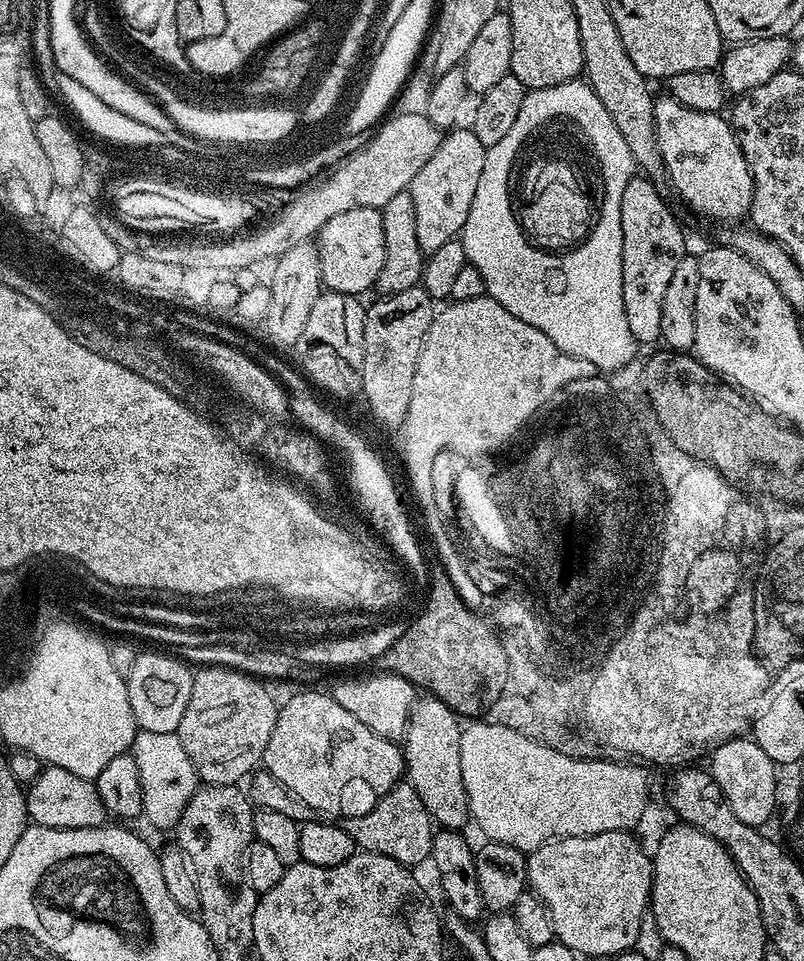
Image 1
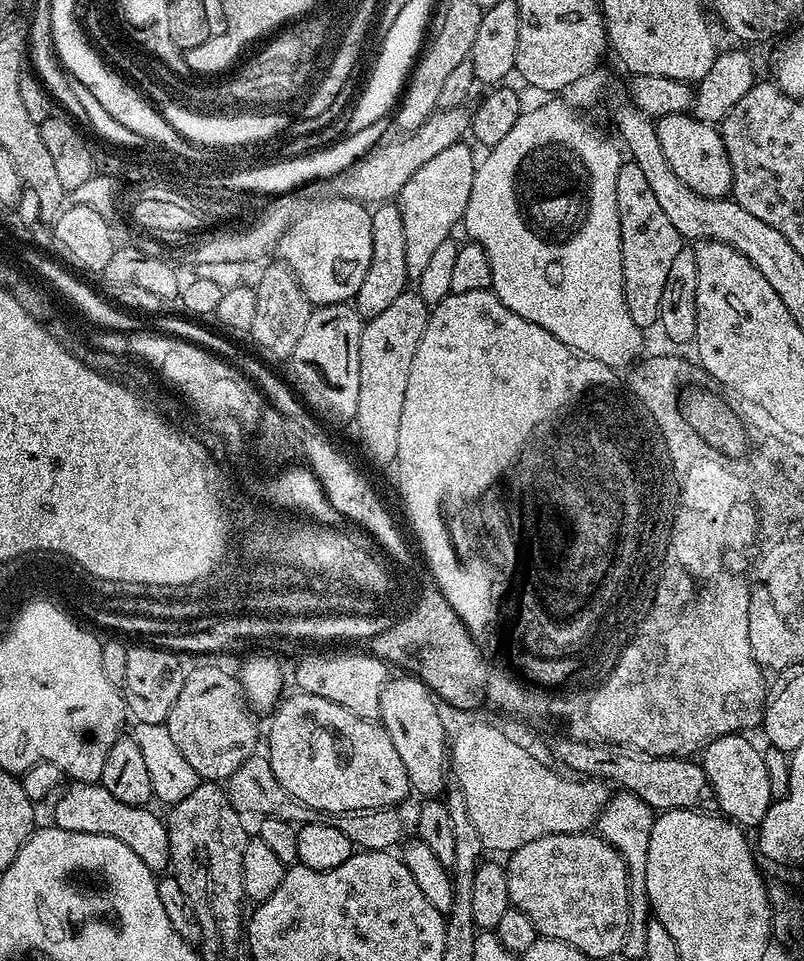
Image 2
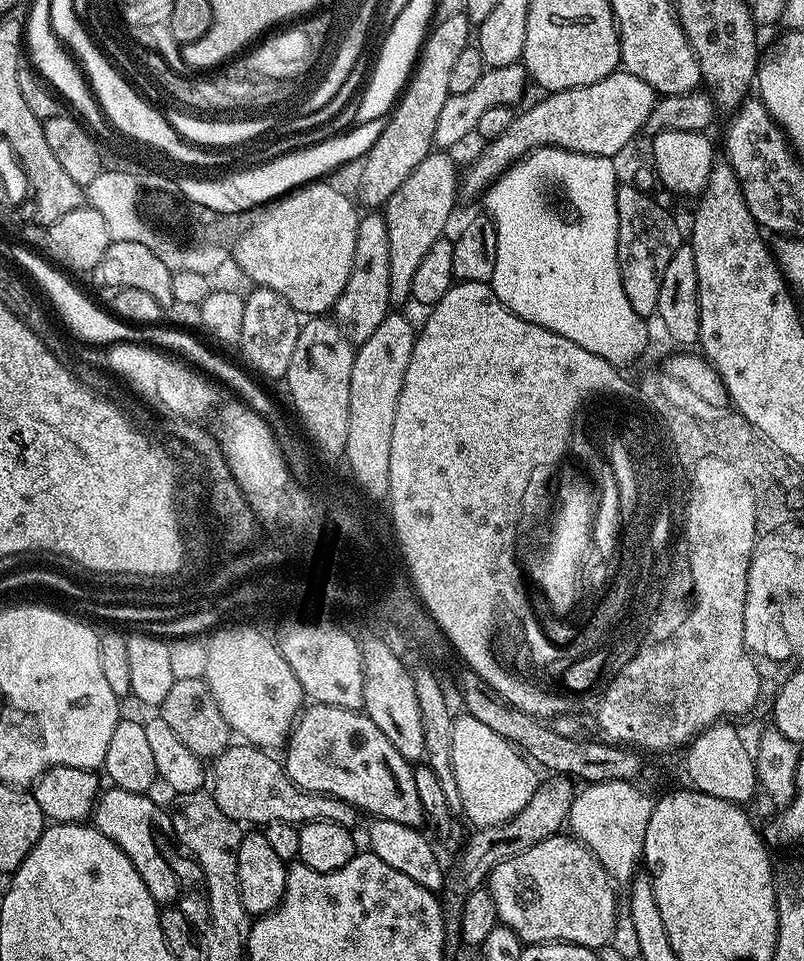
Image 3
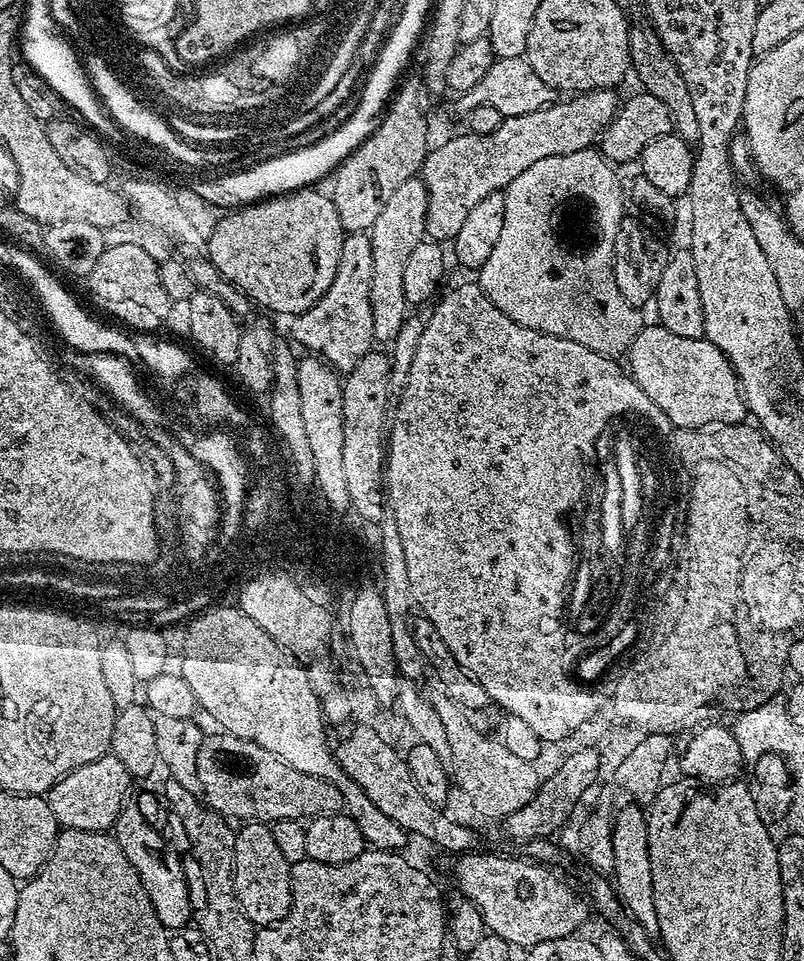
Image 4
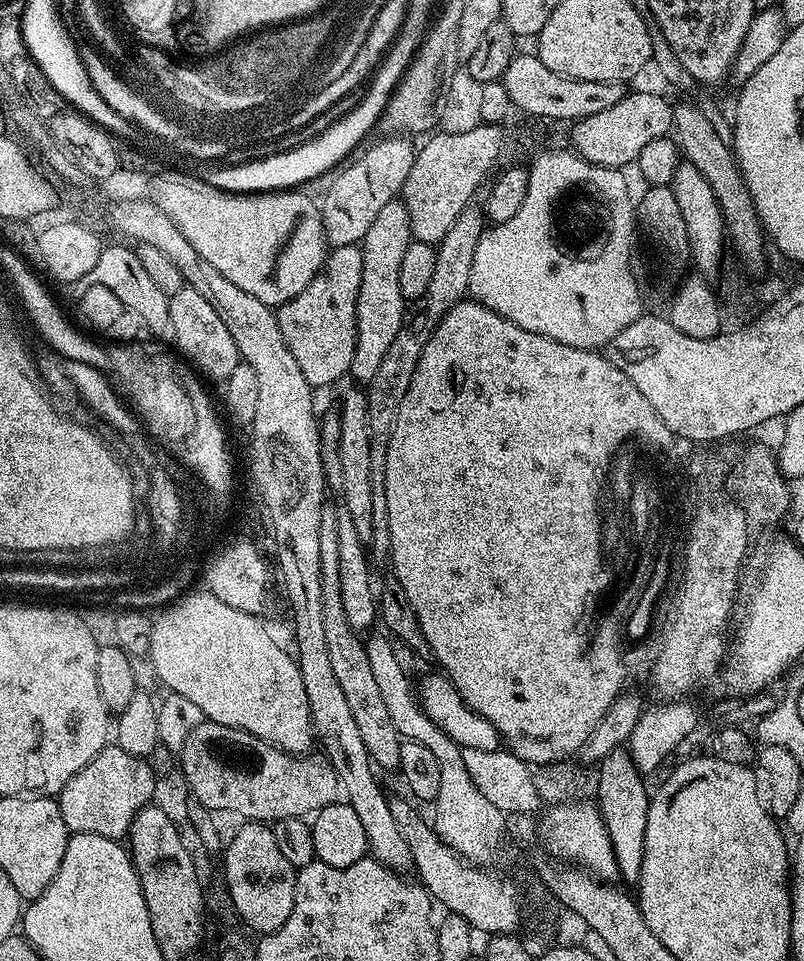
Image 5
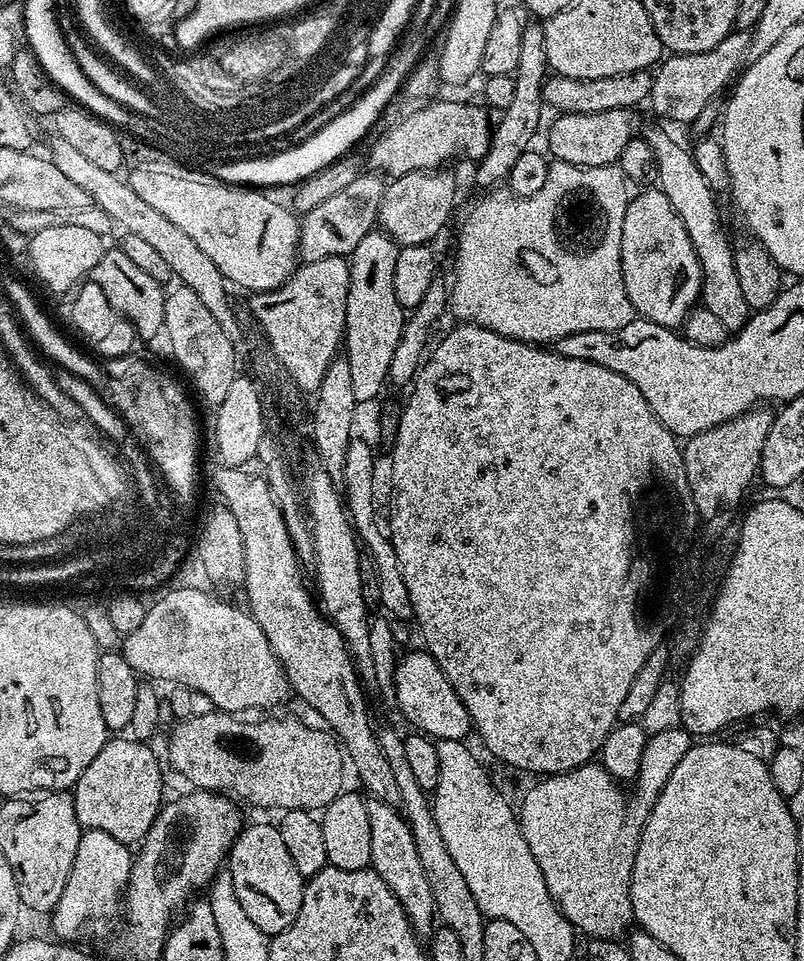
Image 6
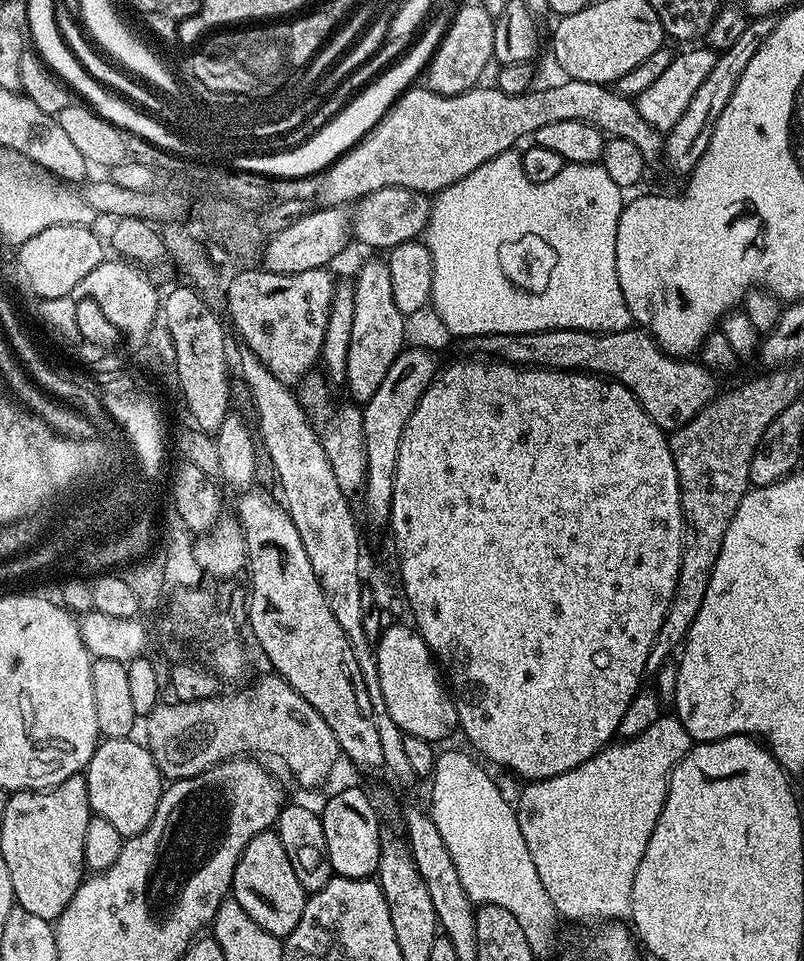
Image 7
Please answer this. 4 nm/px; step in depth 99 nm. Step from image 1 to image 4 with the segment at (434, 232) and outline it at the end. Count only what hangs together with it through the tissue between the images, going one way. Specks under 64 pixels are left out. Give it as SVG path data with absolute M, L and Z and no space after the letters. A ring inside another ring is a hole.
M413 178L402 182L398 190L382 206L374 226L370 229L372 249L374 250L374 278L370 278L370 314L372 315L373 341L390 342L402 330L404 321L410 315L410 305L402 287L402 273L406 267L406 258L418 242L425 239L426 210L428 209L428 191L423 179Z

